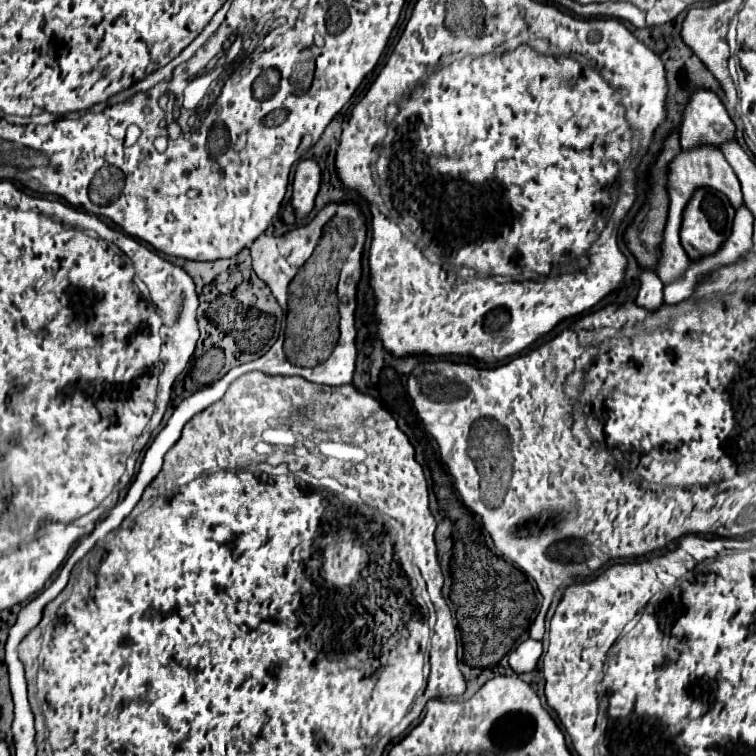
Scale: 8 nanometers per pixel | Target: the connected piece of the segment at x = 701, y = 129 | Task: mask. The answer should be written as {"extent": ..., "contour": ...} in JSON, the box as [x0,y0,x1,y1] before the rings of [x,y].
{"extent":[680,90,734,148],"contour":[[[696,90],[688,98],[684,112],[682,112],[682,126],[680,126],[680,144],[682,148],[692,148],[696,144],[716,144],[730,140],[734,136],[734,122],[728,118],[728,112],[720,98],[710,90]]]}

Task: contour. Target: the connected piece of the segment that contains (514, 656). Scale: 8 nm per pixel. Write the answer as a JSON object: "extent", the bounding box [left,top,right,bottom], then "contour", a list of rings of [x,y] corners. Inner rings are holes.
{"extent":[510,638,542,674],"contour":[[[528,638],[510,654],[510,666],[514,668],[516,674],[530,672],[536,668],[540,654],[542,654],[542,642]]]}

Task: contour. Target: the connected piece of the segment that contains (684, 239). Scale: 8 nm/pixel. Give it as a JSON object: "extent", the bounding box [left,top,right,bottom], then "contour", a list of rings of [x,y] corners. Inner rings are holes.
{"extent":[680,188,734,258],"contour":[[[696,188],[696,192],[692,194],[692,200],[688,200],[684,208],[684,220],[680,228],[680,242],[686,254],[690,258],[700,258],[704,254],[716,252],[720,244],[730,236],[732,218],[734,218],[734,208],[722,192],[708,190],[708,188]]]}

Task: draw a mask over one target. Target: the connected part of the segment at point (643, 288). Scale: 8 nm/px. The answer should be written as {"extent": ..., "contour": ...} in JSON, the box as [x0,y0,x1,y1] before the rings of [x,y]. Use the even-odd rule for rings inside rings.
{"extent":[636,268,662,310],"contour":[[[640,268],[640,292],[636,302],[648,310],[656,310],[662,304],[662,282],[656,272],[648,272],[648,268]]]}

